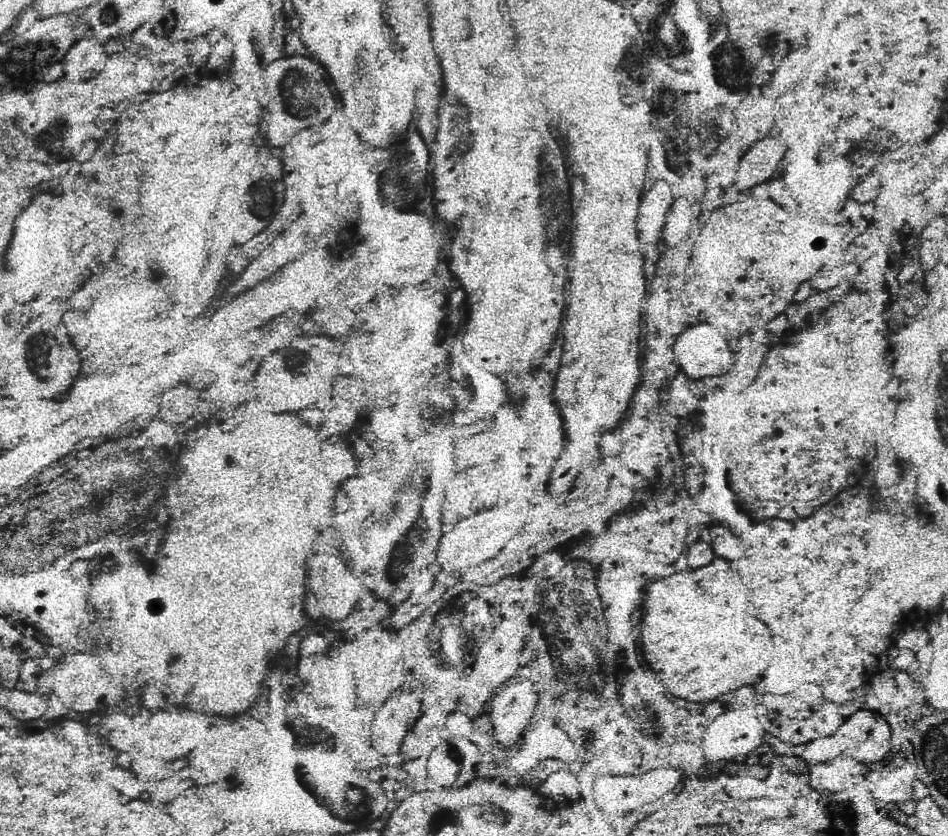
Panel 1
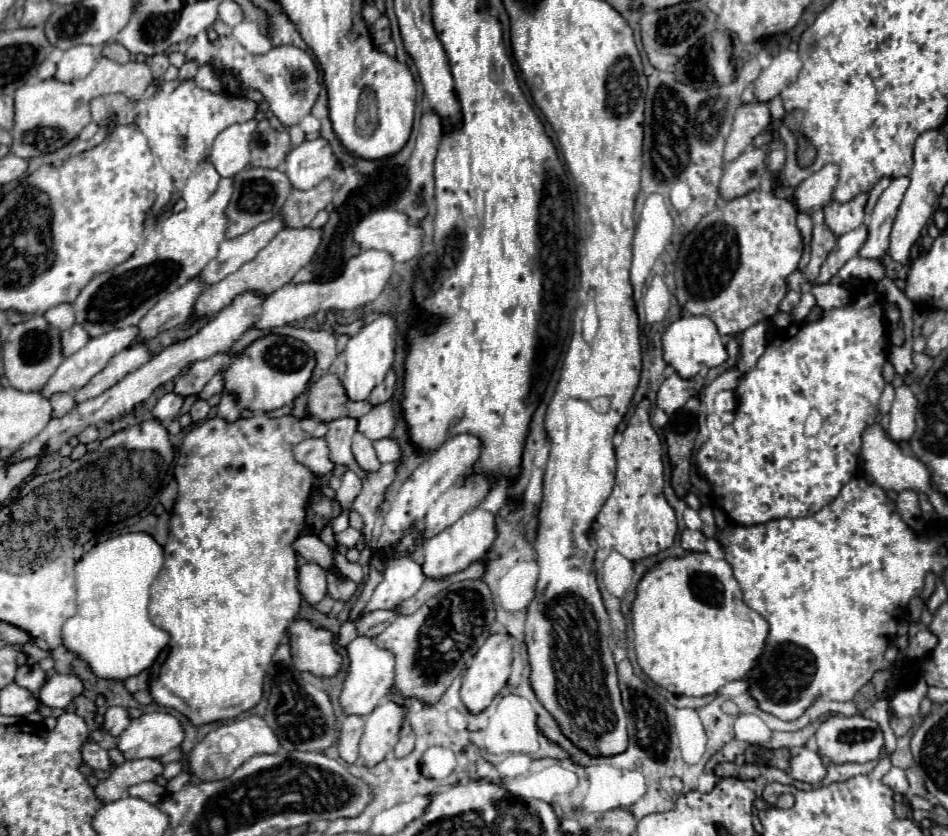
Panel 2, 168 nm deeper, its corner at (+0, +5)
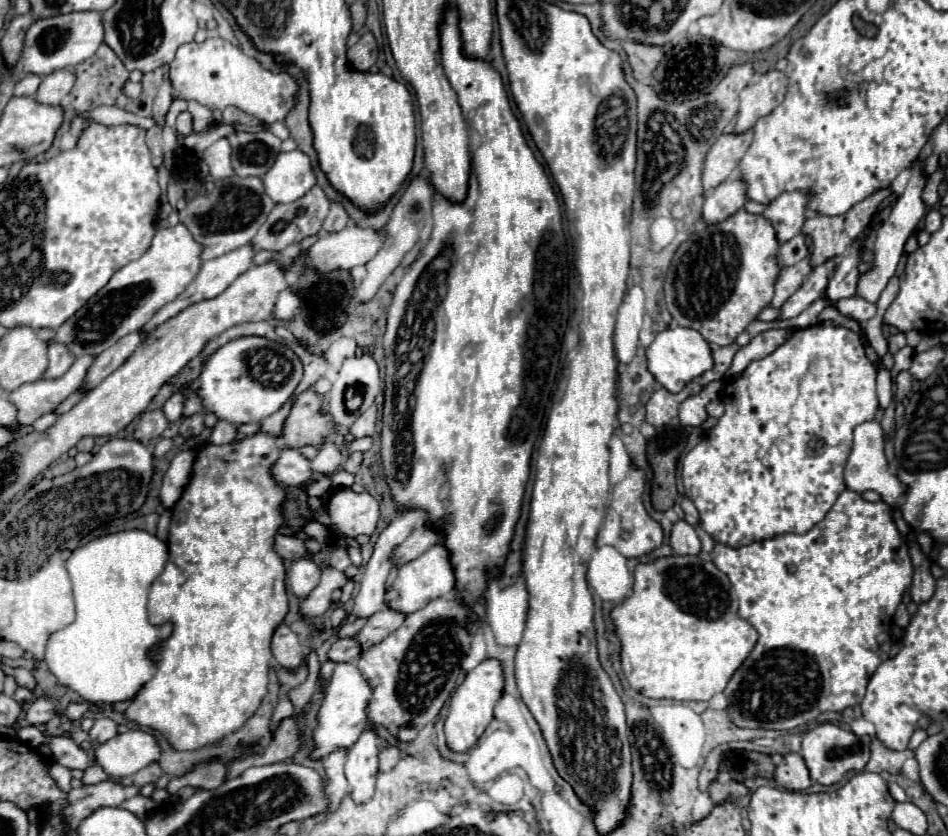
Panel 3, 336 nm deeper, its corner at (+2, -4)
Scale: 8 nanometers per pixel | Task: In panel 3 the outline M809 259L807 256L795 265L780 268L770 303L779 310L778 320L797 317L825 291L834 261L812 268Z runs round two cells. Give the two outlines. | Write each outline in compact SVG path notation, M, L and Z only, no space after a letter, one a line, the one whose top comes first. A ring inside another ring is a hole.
M807 256L795 265L780 268L777 282L775 282L773 299L770 303L771 307L779 310L781 305L784 305L785 301L801 287L803 280L813 271L809 259L810 256Z
M828 260L823 265L813 268L813 271L805 280L797 292L793 293L784 305L779 308L778 320L786 320L797 317L803 310L822 296L825 286L828 285L829 272L834 267L834 261Z

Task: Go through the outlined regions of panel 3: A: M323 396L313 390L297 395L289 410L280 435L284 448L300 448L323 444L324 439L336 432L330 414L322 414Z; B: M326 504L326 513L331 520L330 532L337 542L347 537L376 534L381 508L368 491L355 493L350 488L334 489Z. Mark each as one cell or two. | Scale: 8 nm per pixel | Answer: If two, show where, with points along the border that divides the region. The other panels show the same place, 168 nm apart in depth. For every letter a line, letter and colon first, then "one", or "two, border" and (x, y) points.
A: one
B: one

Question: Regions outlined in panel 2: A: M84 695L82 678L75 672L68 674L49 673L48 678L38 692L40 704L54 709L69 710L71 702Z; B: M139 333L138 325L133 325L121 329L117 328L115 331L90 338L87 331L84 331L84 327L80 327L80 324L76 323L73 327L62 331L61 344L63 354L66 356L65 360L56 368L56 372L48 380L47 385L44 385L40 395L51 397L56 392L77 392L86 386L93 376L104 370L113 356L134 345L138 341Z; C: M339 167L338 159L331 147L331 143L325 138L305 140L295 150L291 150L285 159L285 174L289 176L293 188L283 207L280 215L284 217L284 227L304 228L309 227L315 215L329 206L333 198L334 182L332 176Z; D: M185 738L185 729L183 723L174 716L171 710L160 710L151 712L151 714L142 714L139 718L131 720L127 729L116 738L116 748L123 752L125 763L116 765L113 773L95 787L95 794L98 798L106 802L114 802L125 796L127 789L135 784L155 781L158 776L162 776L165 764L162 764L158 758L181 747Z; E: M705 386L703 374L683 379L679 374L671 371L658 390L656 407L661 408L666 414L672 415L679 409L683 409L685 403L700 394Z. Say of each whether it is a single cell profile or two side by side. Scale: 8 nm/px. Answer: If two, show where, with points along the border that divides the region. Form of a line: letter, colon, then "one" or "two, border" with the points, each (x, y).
A: one
B: two, border (90, 338), (85, 345), (66, 357)
C: two, border (331, 179), (326, 178), (312, 187), (298, 190)
D: two, border (157, 759), (147, 757), (126, 760)
E: one

